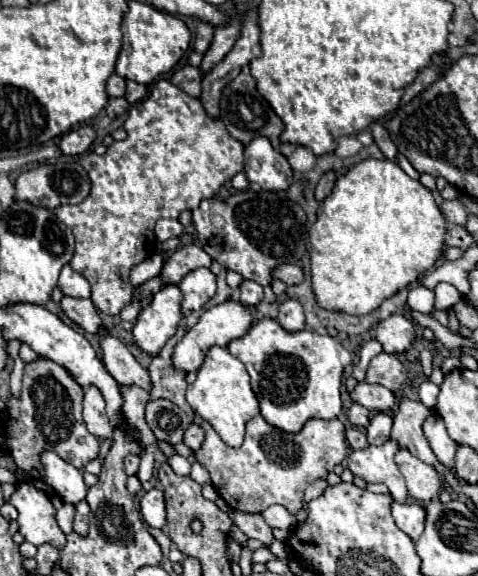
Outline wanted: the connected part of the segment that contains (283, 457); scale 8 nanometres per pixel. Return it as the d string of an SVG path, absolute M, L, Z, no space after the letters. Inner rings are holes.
M262 415L246 423L244 443L236 449L226 445L216 431L200 417L194 421L202 423L206 429L206 439L202 447L194 453L198 463L210 471L212 485L220 497L238 511L260 513L266 507L280 503L292 513L298 513L304 501L304 489L318 477L326 477L336 463L342 463L348 455L348 443L344 435L344 425L340 419L310 419L302 431L286 433L264 421Z

